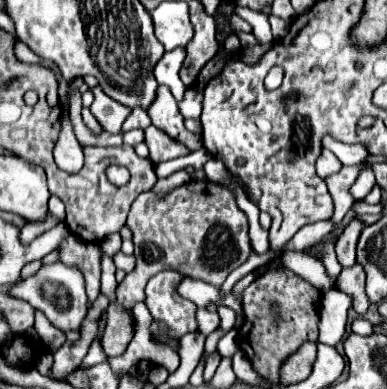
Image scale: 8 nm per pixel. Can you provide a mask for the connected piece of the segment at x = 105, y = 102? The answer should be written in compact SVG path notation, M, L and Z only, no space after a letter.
M94 86L92 94L94 94L94 102L92 102L90 110L96 116L96 120L102 124L102 128L106 132L122 134L122 122L128 116L128 108L116 100L112 100L110 96L106 96L100 86Z

